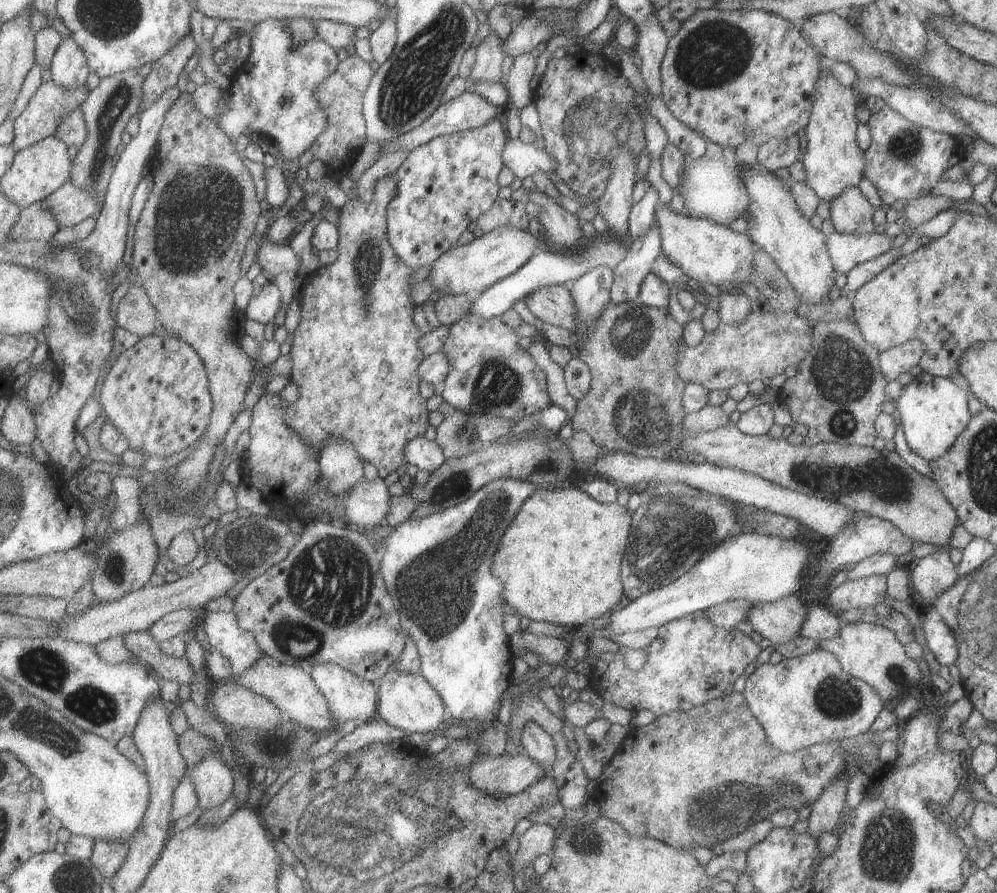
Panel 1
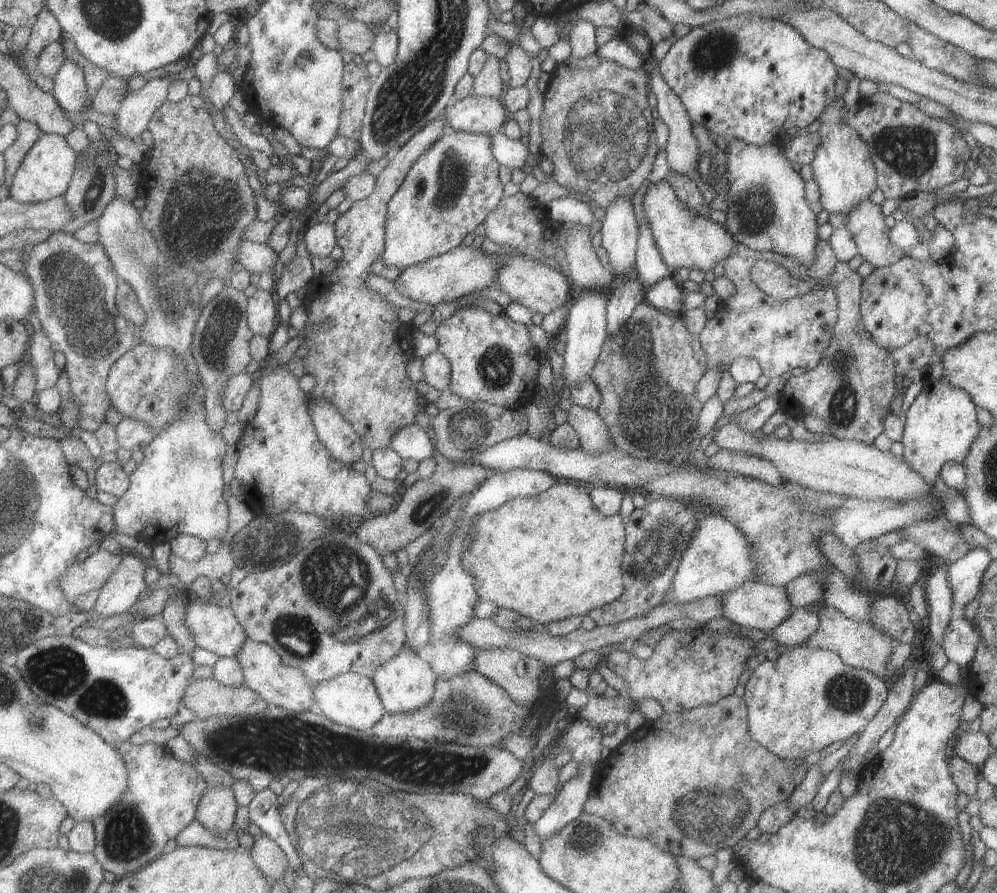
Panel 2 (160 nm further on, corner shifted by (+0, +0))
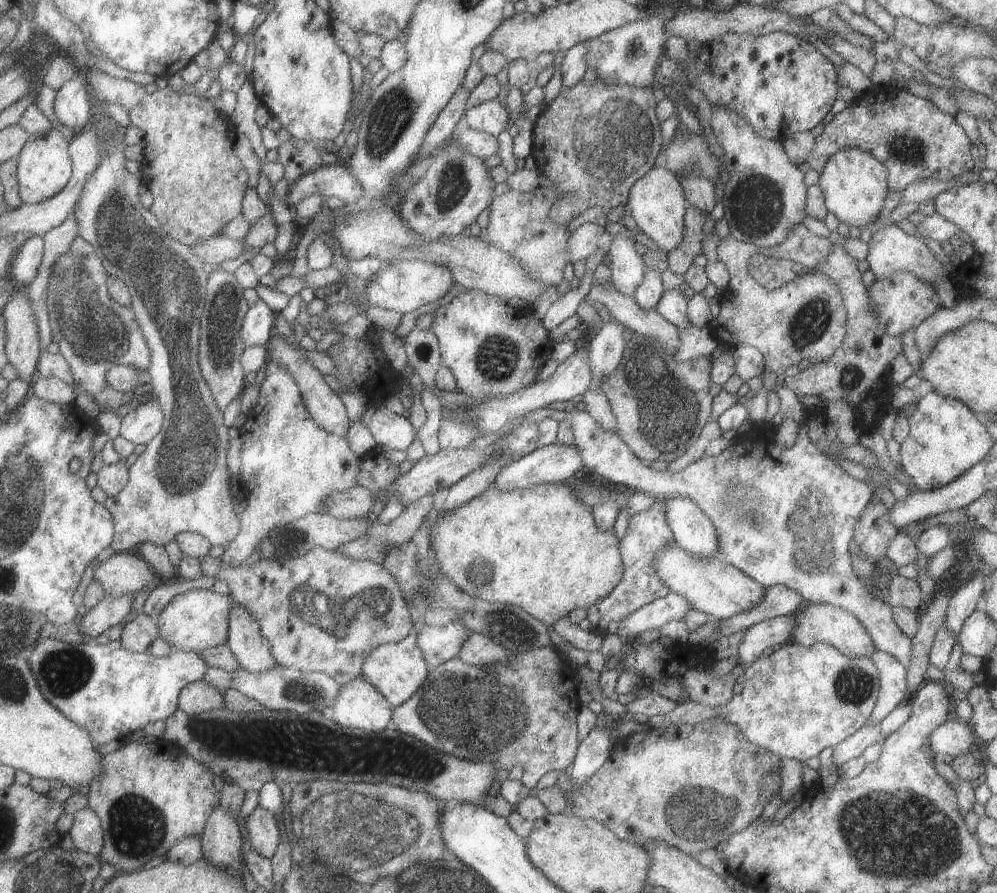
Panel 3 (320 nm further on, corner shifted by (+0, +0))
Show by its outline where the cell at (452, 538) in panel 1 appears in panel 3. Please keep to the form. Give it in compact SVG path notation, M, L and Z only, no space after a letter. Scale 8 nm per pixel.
M548 444L522 456L519 460L509 463L500 469L491 487L500 491L510 491L515 489L526 489L534 484L563 483L567 478L571 478L579 472L583 466L578 448L573 444Z

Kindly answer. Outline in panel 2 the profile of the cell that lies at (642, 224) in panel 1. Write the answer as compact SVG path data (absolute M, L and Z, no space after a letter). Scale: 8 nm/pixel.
M639 226L636 246L636 279L642 284L643 290L651 288L659 281L672 277L673 273L663 262L660 252L655 246L650 226Z

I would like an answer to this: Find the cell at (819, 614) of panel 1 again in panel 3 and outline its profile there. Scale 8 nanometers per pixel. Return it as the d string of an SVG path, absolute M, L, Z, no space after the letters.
M780 616L763 619L744 630L738 644L738 660L746 669L769 646L781 646L791 640L790 632L794 627L794 616Z

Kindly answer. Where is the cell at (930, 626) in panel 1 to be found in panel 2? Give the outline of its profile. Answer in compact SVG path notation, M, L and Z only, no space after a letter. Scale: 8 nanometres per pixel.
M966 617L950 620L940 646L949 661L959 666L968 665L978 646L979 635Z

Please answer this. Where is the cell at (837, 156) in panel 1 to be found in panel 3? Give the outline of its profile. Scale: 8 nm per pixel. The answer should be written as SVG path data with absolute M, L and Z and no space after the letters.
M856 148L839 149L827 159L816 184L823 191L826 209L849 226L870 226L881 215L888 192L888 170L874 156Z

